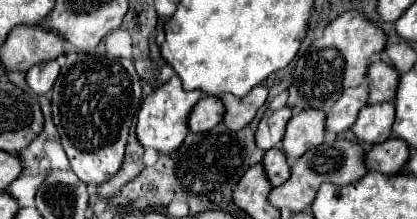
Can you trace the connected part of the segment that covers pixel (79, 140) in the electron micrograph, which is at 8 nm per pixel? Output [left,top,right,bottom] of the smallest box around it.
[53,52,141,186]

